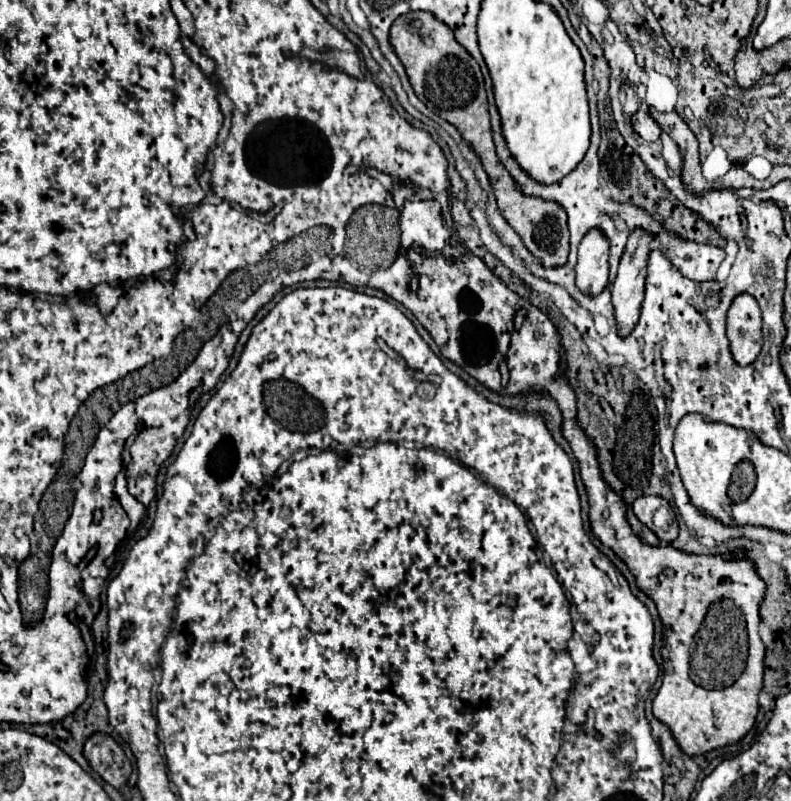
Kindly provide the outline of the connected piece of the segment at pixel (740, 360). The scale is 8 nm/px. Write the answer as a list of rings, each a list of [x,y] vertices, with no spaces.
[[[739,294],[727,312],[727,338],[737,364],[751,364],[763,346],[761,310],[751,294]]]

